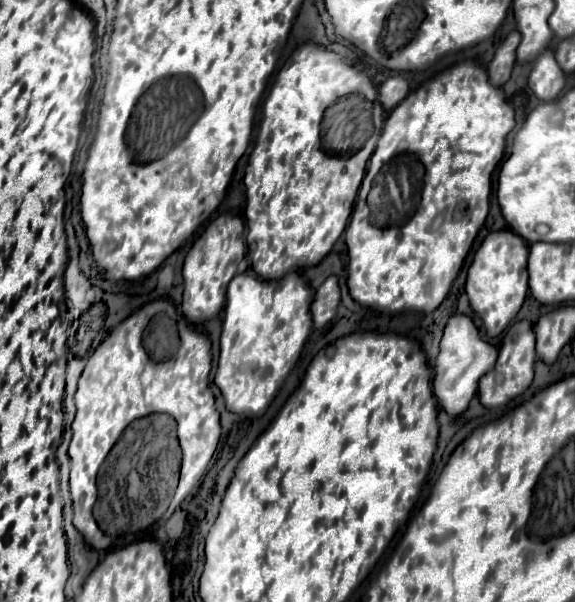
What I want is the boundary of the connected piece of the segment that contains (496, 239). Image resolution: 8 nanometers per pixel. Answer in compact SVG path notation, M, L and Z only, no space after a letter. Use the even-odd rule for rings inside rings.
M513 231L489 233L473 255L467 271L465 293L473 311L483 319L487 335L497 337L517 315L527 297L527 253L529 245Z

